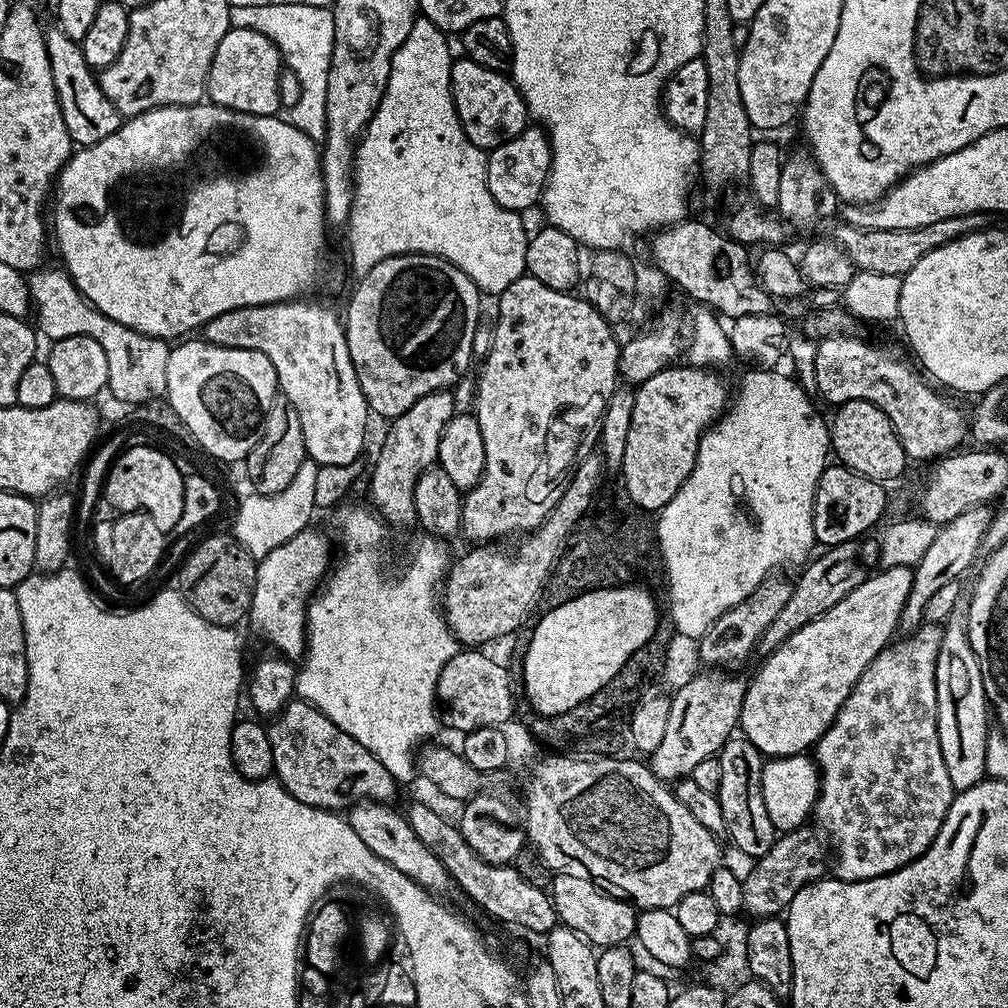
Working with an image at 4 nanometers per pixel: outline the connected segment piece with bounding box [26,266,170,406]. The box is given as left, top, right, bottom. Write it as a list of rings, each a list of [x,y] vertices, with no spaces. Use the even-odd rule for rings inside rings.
[[[41,266],[27,273],[26,276],[28,292],[32,296],[34,316],[36,312],[36,320],[34,319],[35,327],[41,333],[44,331],[49,336],[49,341],[52,342],[62,338],[74,338],[75,336],[94,338],[94,342],[98,342],[98,346],[102,346],[102,351],[106,354],[106,363],[110,366],[107,391],[109,393],[112,392],[114,399],[121,400],[124,404],[132,404],[131,406],[148,404],[152,400],[161,399],[166,393],[166,374],[168,373],[166,362],[168,361],[168,353],[170,351],[169,341],[147,336],[138,330],[130,330],[126,326],[122,326],[122,322],[114,322],[114,318],[106,318],[106,314],[99,312],[77,290],[75,282],[69,278],[67,272],[59,267],[56,267],[57,269],[48,267]]]

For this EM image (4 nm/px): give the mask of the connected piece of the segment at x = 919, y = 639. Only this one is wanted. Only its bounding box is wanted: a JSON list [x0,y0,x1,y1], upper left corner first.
[814,622,954,882]

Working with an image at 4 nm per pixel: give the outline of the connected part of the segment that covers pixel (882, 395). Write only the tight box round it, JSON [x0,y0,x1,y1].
[812,335,970,462]

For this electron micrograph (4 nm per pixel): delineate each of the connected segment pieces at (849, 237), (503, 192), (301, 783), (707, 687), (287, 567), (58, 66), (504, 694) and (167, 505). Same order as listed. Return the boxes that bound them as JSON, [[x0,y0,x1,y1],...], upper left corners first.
[[834,212,994,277],[486,127,552,214],[267,698,398,810],[648,668,747,782],[250,526,334,662],[44,26,122,146],[436,650,517,734],[103,444,185,534]]

